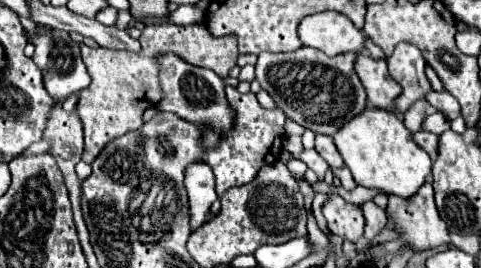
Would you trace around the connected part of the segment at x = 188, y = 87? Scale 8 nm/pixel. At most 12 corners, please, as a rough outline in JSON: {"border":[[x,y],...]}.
{"border":[[172,52],[158,54],[156,108],[202,126],[218,146],[234,110],[222,78]]}

